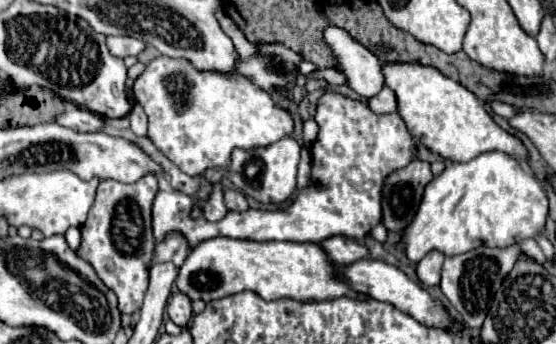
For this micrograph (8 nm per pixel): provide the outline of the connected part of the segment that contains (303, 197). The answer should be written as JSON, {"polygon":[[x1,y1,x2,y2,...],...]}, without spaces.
{"polygon":[[327,90,319,104,313,120,319,124,319,134,317,140,311,144,311,158,313,158,313,168,311,168,311,186,301,190,293,204,285,210,279,210,277,216,275,212,269,210,245,210,245,212,227,212,227,216,219,222,207,222,203,218,191,220,189,212,193,206,193,198,183,194,183,192,157,192,155,202,153,202,153,236,157,242,163,240,163,236,169,230,179,230,187,234,189,246,195,246,207,238,215,236,229,236,229,238,245,238,245,240,283,240,283,242,323,242,325,238,331,236,347,236,355,240,363,240,373,226,381,224,383,210,381,210,381,186,385,184,385,178,393,174,393,170,405,168,411,160,417,160,417,146,411,134,407,132,401,116,397,112,393,114,375,114,371,112,363,102,351,100,339,92]]}

